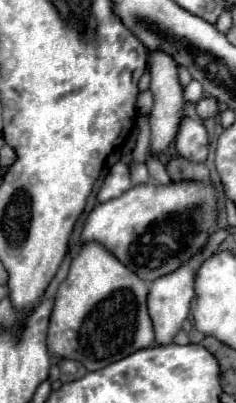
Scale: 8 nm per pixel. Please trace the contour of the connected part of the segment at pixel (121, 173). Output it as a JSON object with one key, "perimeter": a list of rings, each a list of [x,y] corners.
{"perimeter":[[[125,161],[115,163],[109,173],[103,179],[103,185],[97,193],[97,203],[105,203],[109,199],[115,199],[117,195],[125,193],[127,189],[131,189],[131,179],[129,179],[129,167]]]}

